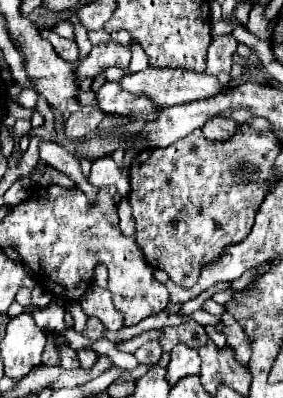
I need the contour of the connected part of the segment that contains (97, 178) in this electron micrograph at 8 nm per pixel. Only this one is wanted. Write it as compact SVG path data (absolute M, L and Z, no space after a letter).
M104 156L92 162L92 172L88 180L94 186L114 186L120 198L128 198L128 192L130 192L128 176L118 168L118 164L110 156Z

